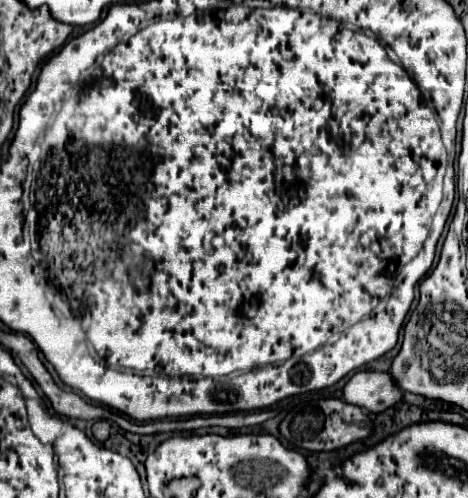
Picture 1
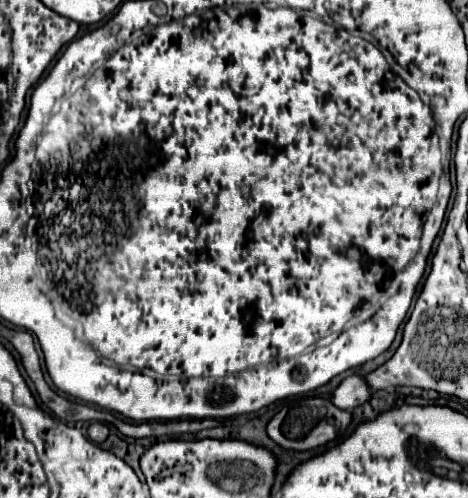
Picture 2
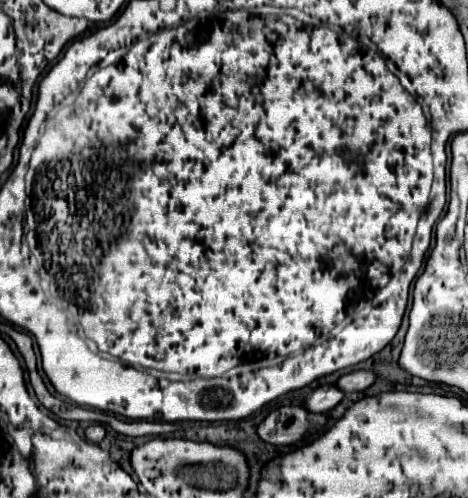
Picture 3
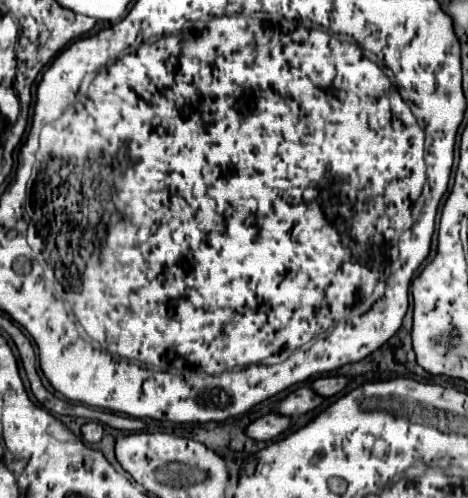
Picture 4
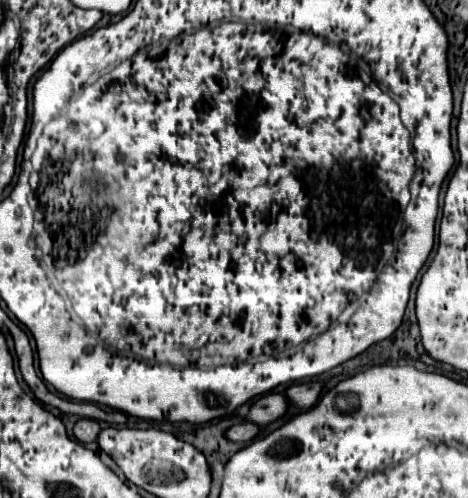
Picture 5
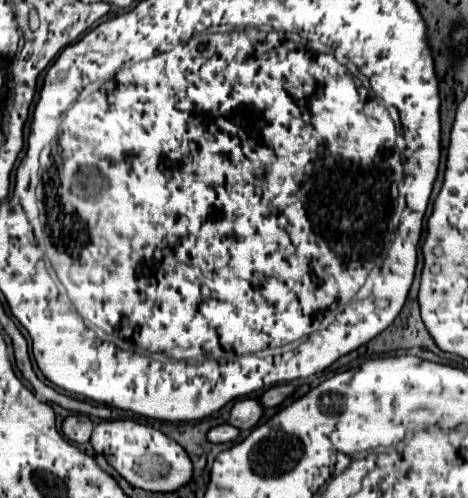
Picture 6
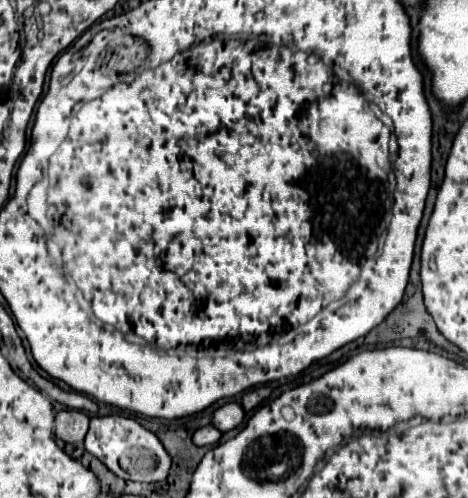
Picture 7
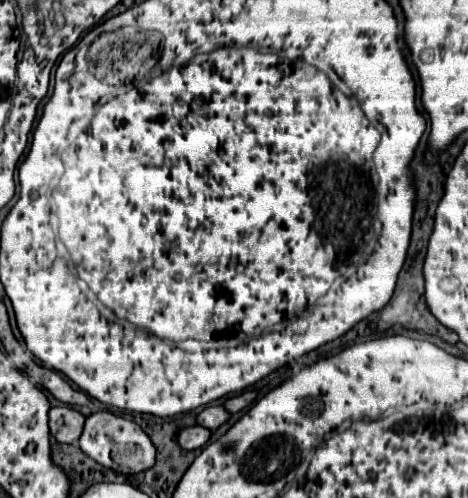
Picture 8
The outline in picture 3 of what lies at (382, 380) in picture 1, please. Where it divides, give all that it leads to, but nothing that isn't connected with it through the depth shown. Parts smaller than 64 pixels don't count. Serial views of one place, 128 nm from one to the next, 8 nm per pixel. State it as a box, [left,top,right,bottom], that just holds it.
[306,386,344,412]

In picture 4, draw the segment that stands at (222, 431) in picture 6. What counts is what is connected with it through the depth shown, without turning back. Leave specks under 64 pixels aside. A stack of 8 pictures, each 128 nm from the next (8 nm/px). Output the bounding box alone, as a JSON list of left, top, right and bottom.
[246,412,292,442]

